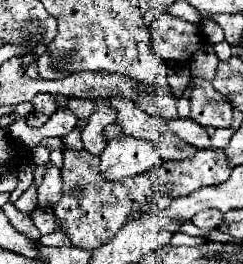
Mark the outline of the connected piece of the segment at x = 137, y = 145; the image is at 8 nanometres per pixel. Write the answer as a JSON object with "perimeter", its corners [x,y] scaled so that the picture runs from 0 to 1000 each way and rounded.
{"perimeter":[[[531,515],[457,530],[407,598],[416,667],[449,689],[490,689],[498,674],[564,667],[671,614],[630,538]]]}

